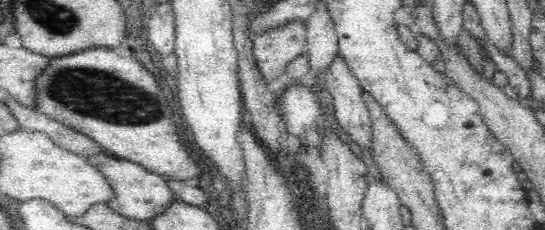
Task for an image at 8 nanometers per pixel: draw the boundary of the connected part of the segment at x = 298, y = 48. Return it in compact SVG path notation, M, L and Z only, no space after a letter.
M291 20L287 23L265 30L262 35L253 38L253 56L255 64L259 66L263 80L274 85L279 83L285 68L295 57L306 53L306 23L303 20Z

